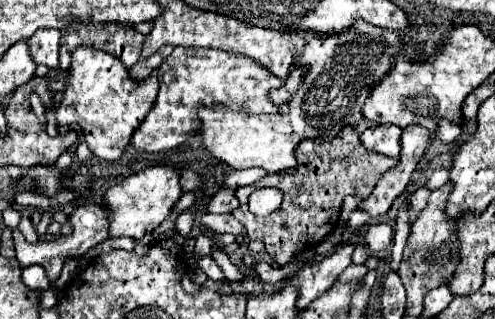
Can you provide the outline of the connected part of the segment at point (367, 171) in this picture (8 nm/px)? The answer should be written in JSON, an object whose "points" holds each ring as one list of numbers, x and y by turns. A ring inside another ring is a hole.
{"points":[[346,126,338,136,308,138,306,142,300,142,300,146,296,146,296,162,296,174,288,176,286,180,280,174,268,174,258,182,236,188,236,198,240,206,232,210,232,216,246,226,248,240,262,240,266,244,266,252,280,266,288,264,296,254,320,244,326,236,330,236,338,224,342,200,348,195,366,198,374,190,382,174,396,168,398,158,364,150,354,126],[267,182,272,182,272,186,280,188,284,198,278,210,274,210,266,218,258,218,248,210,248,196,256,188,266,188],[288,182,292,182,290,188,286,188]]}

